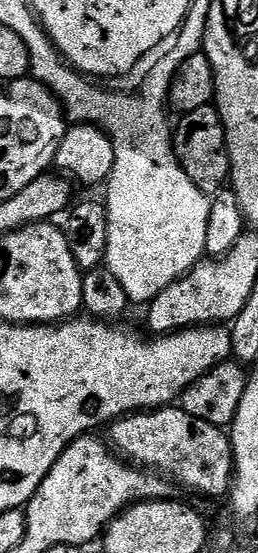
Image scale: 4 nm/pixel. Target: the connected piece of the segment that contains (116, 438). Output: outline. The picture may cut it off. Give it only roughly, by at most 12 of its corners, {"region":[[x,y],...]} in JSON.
{"region":[[171,404],[111,422],[123,462],[227,497],[223,427]]}

